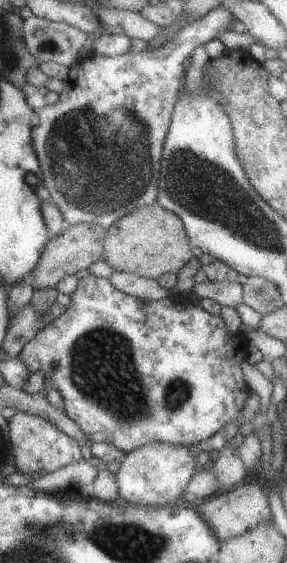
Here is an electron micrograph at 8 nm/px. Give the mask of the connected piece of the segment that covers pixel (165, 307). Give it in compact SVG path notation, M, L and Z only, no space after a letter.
M90 275L86 279L79 280L75 293L70 296L69 307L53 319L49 325L43 327L24 347L19 357L27 363L27 369L31 374L43 373L45 375L45 388L55 388L65 402L64 413L77 424L77 427L85 433L85 437L91 442L106 442L115 445L119 451L127 454L136 448L153 442L167 442L173 445L187 446L210 439L219 429L229 425L233 419L242 417L245 401L251 397L253 391L247 385L243 377L243 361L247 361L250 342L247 335L237 331L231 335L225 326L226 317L211 315L193 302L186 294L175 293L161 300L145 300L118 291L109 283L109 278L99 278Z

